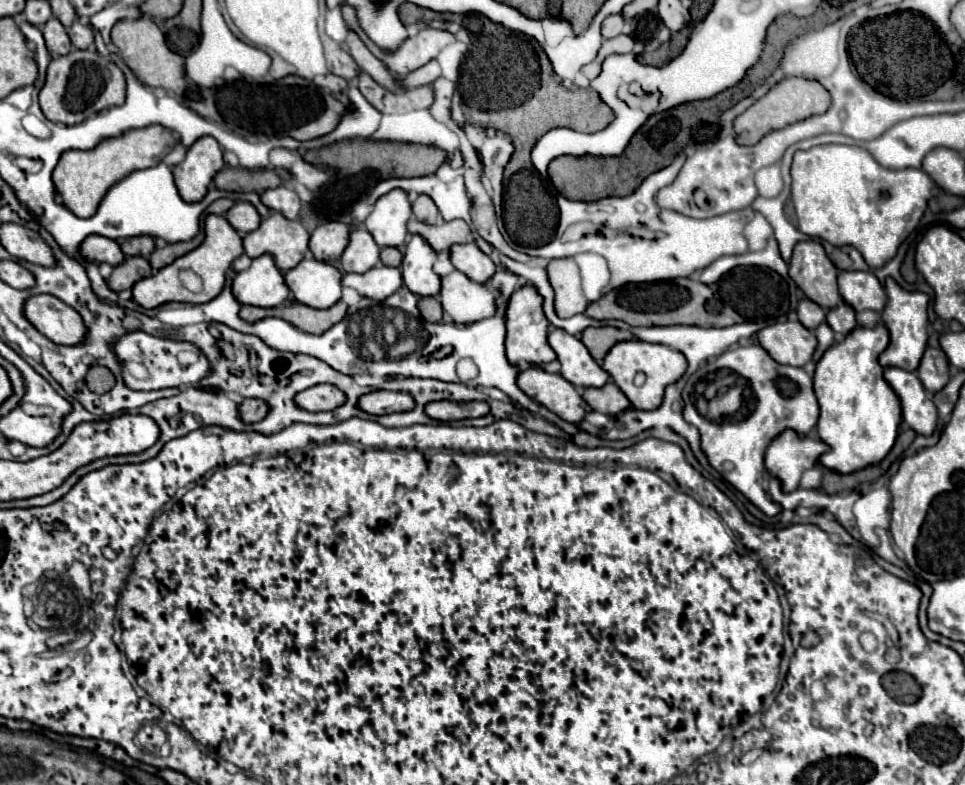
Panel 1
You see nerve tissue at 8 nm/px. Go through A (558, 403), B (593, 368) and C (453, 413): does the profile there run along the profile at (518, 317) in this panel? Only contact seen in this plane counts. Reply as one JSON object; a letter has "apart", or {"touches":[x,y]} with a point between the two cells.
{"A":{"touches":[529,365]},"B":{"touches":[549,343]},"C":"apart"}

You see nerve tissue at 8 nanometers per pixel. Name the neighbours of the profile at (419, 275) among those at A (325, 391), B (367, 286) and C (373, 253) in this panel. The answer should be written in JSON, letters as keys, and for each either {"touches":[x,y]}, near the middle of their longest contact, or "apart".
{"A":"apart","B":{"touches":[401,277]},"C":"apart"}

